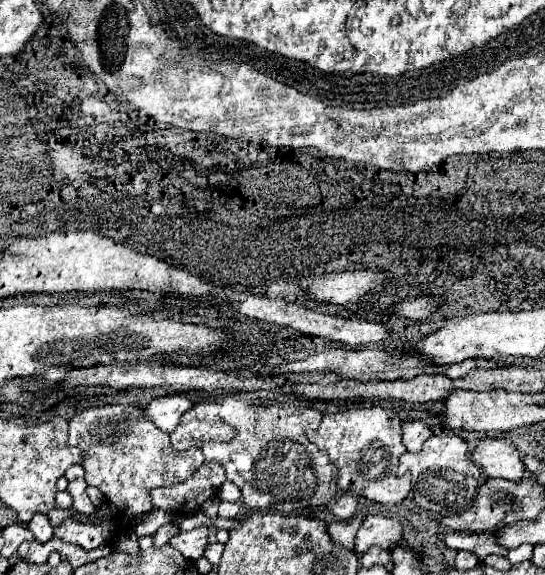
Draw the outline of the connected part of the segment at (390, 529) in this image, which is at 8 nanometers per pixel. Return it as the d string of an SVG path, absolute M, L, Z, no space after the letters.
M367 516L355 536L355 554L363 554L365 550L379 546L379 548L389 548L391 544L401 542L403 538L403 528L399 520L385 518L385 516Z

